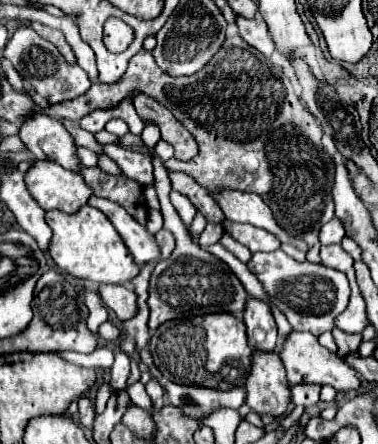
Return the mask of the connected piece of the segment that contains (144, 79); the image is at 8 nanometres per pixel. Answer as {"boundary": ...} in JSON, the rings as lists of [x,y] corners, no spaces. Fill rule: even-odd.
{"boundary":[[[234,36],[224,40],[218,54],[198,74],[174,78],[158,70],[152,52],[142,48],[130,58],[122,82],[114,82],[114,86],[96,82],[86,94],[54,104],[48,114],[58,120],[80,120],[94,108],[118,104],[130,90],[140,90],[164,104],[200,146],[194,160],[180,162],[172,158],[164,162],[166,168],[190,174],[206,190],[236,188],[256,192],[270,206],[278,226],[284,226],[290,236],[306,242],[306,260],[320,262],[318,232],[334,216],[330,194],[334,162],[320,142],[322,128],[300,104],[292,80],[282,66],[272,64],[240,36]]]}

